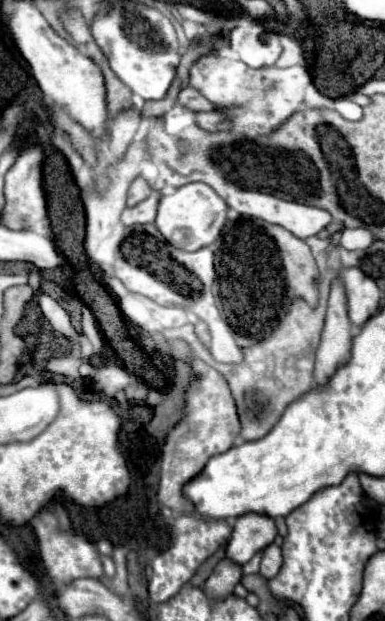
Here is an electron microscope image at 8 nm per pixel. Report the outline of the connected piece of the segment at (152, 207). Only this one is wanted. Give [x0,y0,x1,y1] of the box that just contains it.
[122,192,162,226]

